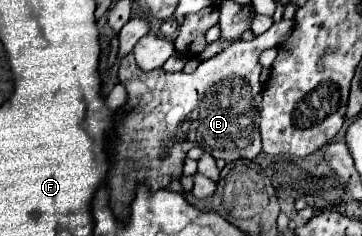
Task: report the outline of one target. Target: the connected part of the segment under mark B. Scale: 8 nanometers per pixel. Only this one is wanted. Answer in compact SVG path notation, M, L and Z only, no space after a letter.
M282 19L254 40L238 40L224 52L202 60L192 74L168 74L162 68L144 72L136 66L132 54L120 60L118 78L128 92L128 100L116 110L108 136L110 206L120 220L128 218L136 182L144 182L150 190L166 188L174 176L180 176L182 160L192 146L200 146L204 152L226 162L256 158L262 150L258 132L262 102L258 78L262 64L258 58L264 50L278 48L293 28L293 20Z

